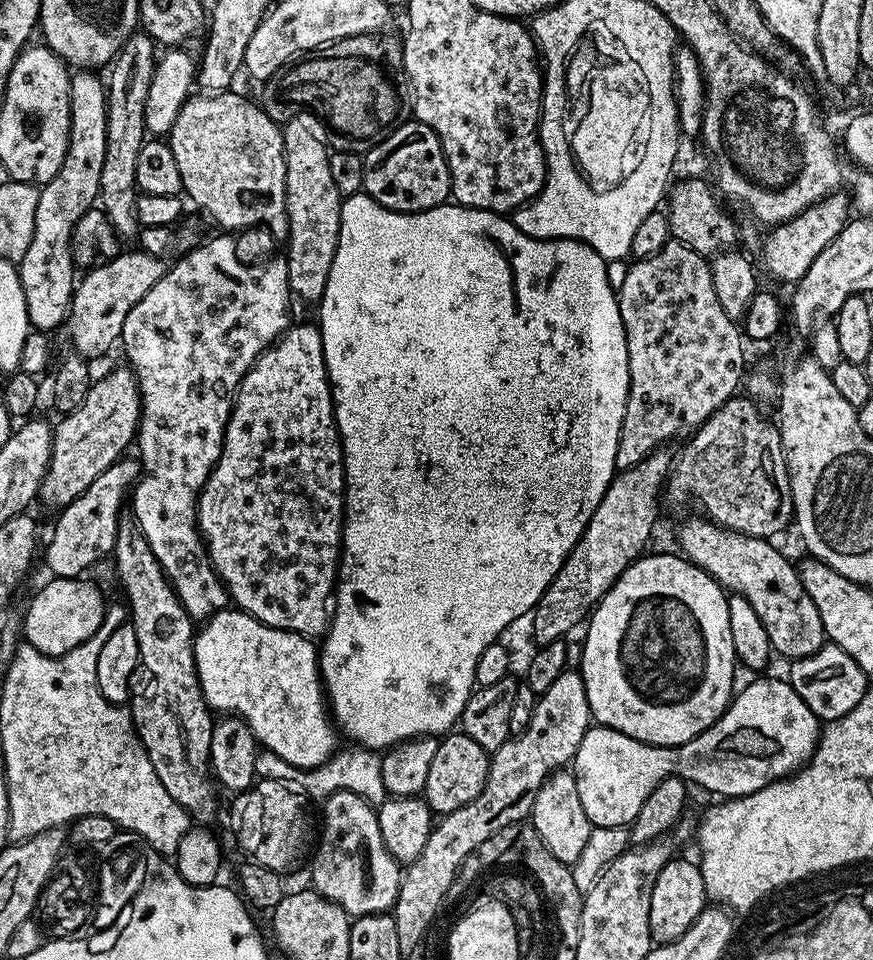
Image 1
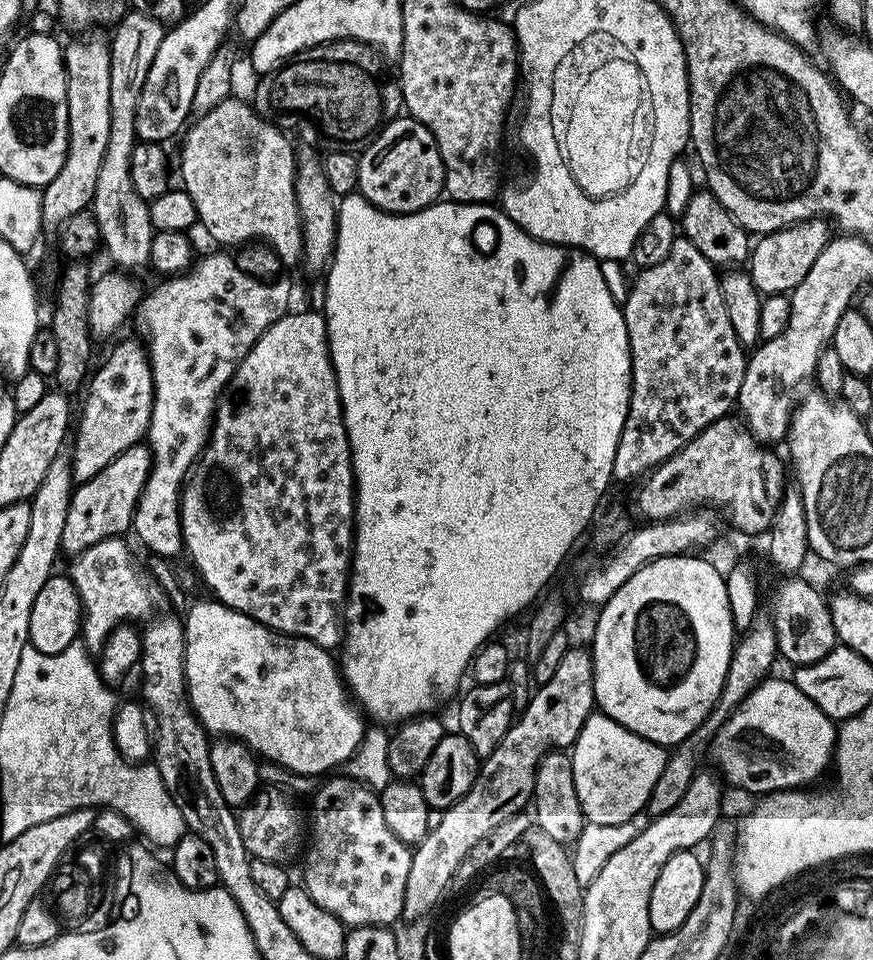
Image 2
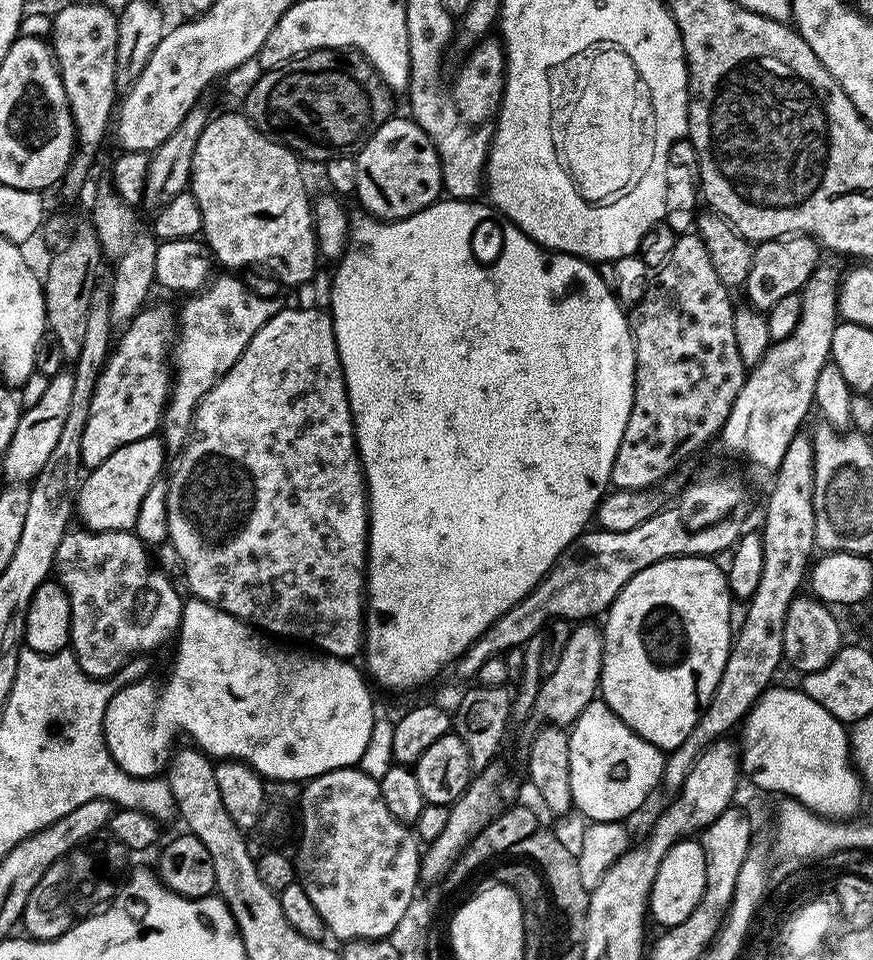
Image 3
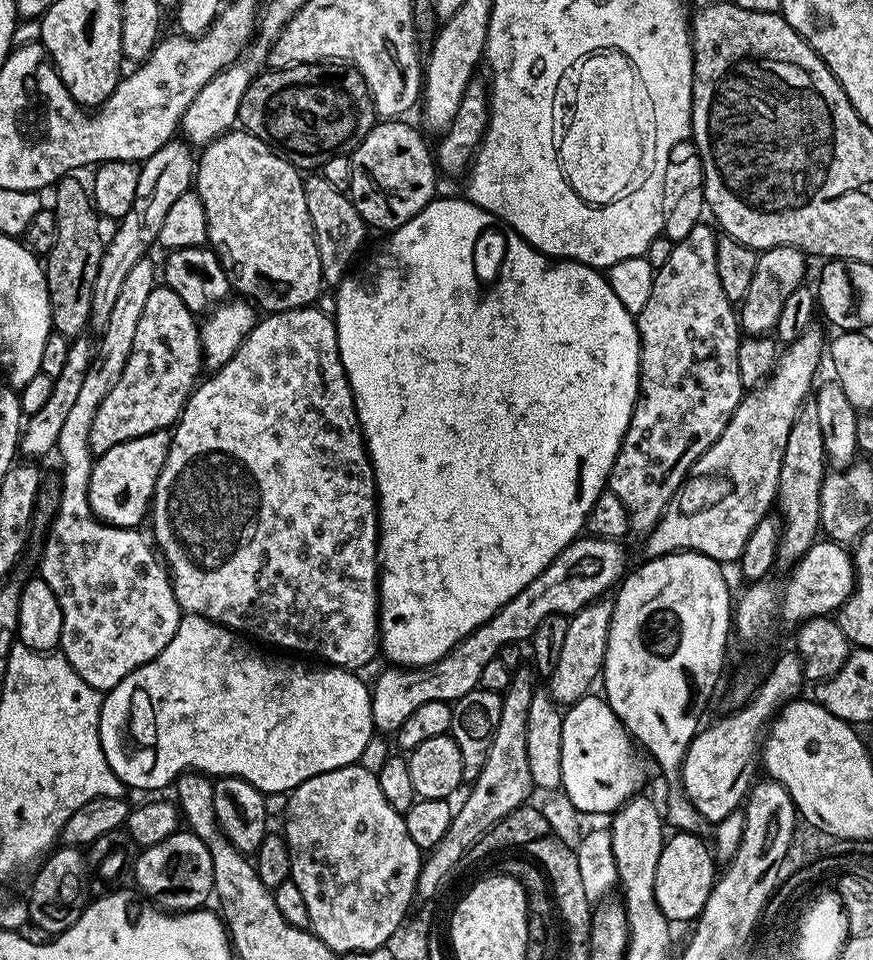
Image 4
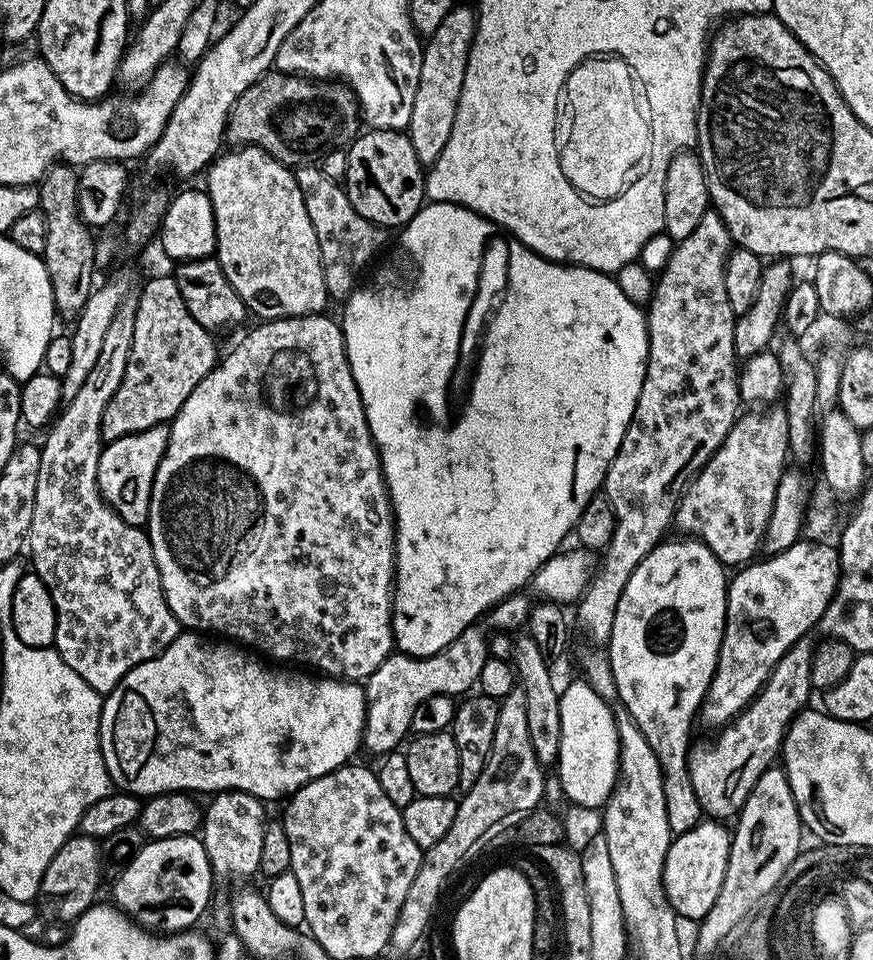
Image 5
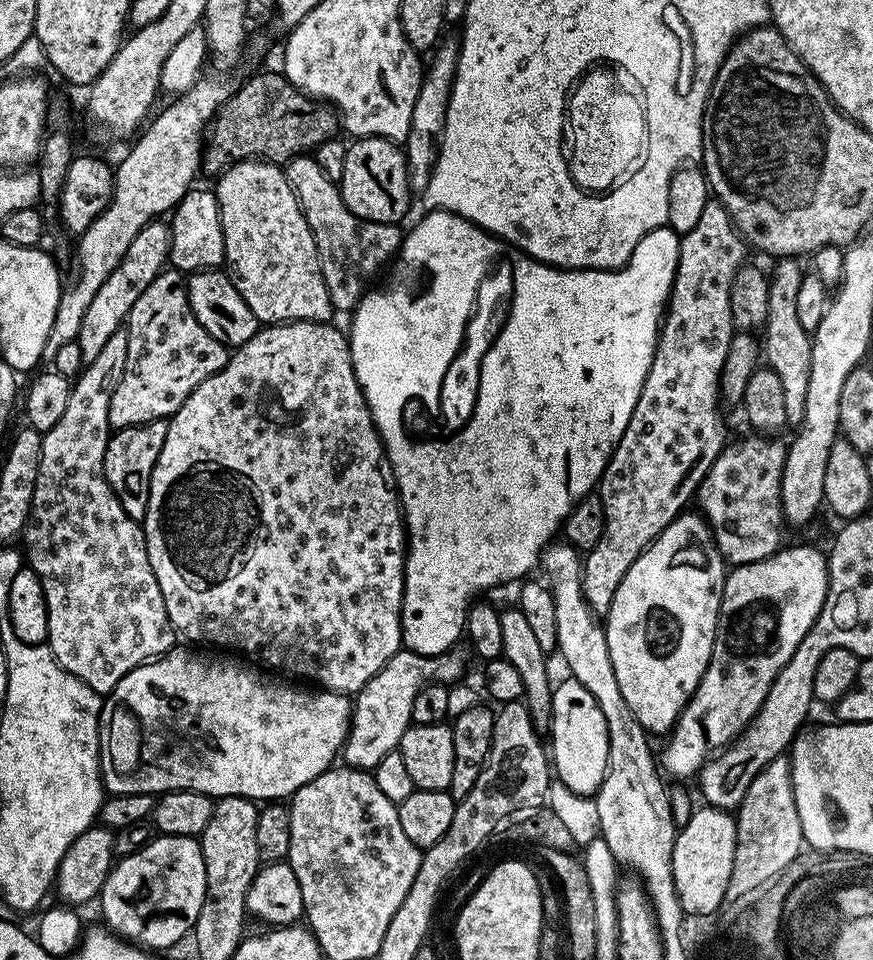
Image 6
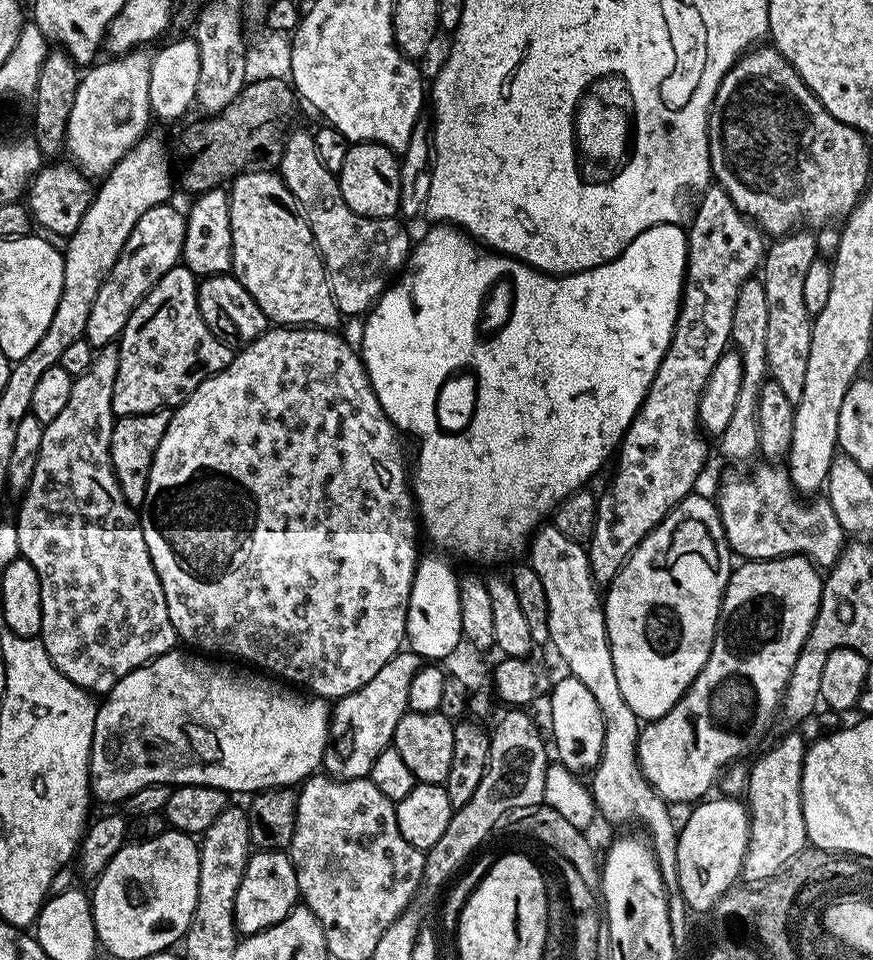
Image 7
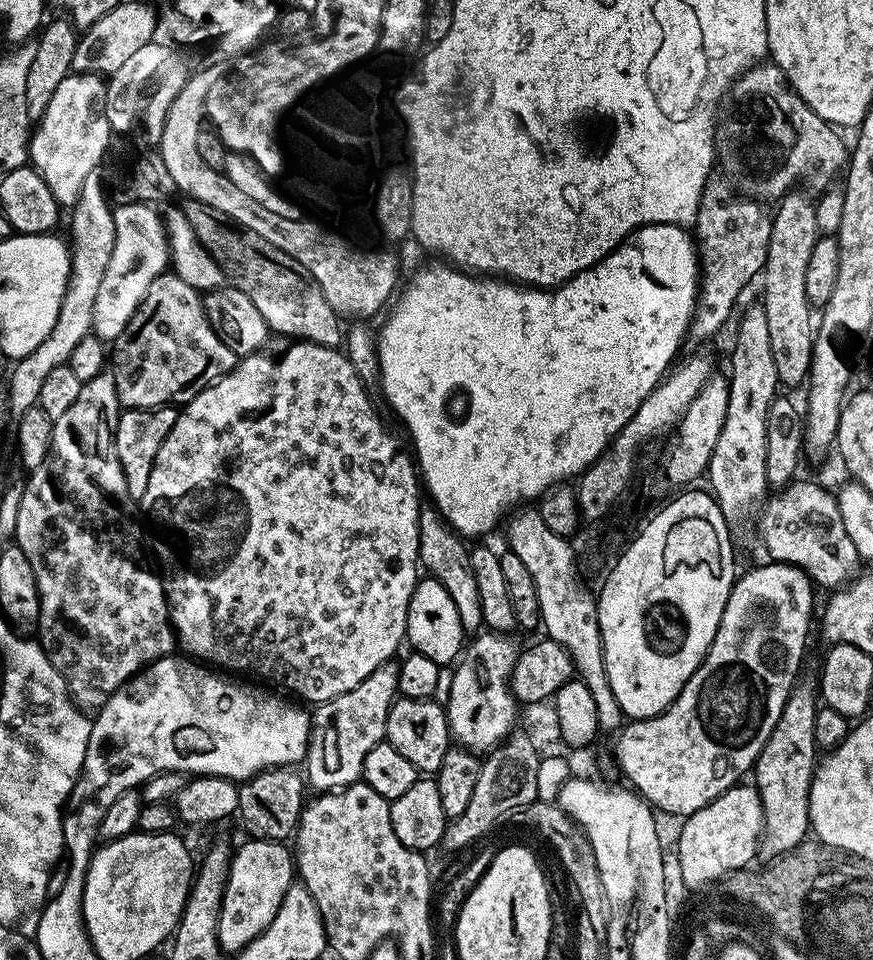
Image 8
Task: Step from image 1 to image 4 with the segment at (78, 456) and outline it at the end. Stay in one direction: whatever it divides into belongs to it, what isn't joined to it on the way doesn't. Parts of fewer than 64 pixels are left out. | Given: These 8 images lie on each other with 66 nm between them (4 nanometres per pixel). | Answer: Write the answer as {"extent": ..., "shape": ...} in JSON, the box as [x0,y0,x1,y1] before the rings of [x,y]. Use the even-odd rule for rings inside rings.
{"extent":[90,286,202,453],"shape":[[[158,286],[142,309],[142,318],[138,318],[134,346],[130,358],[126,358],[126,366],[122,366],[122,376],[118,378],[118,382],[114,382],[114,390],[110,390],[106,398],[102,398],[98,414],[94,414],[94,423],[90,426],[90,446],[93,453],[105,452],[122,442],[142,438],[151,432],[171,429],[179,420],[184,404],[192,395],[192,389],[196,387],[201,376],[202,353],[197,317],[188,309],[186,302],[182,302],[182,298],[174,294],[174,290],[167,286]]]}

